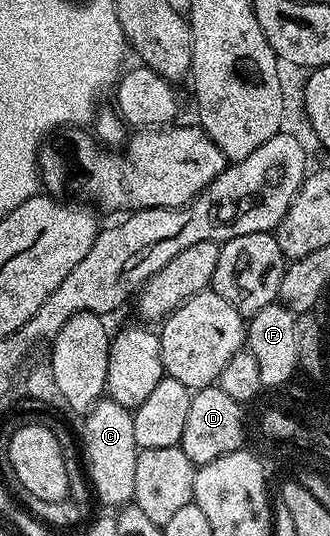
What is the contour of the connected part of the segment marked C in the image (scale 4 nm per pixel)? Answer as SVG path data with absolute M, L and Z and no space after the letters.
M104 397L91 406L84 419L87 420L83 423L81 460L94 498L112 509L130 504L135 498L133 477L137 474L137 457L141 450L133 437L132 412Z

